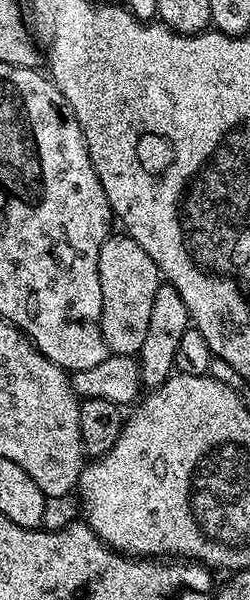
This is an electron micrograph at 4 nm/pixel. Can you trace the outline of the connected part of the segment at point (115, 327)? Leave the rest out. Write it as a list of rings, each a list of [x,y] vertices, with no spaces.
[[[112,234],[101,246],[97,258],[97,274],[101,282],[101,334],[108,353],[116,356],[135,356],[149,334],[149,314],[153,311],[153,298],[157,294],[161,277],[159,268],[137,246],[133,237]]]

